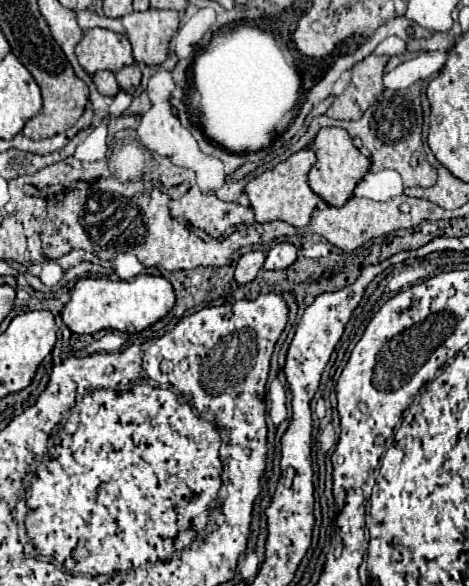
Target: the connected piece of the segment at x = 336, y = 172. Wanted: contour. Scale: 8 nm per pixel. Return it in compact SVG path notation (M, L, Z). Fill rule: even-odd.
M321 128L311 144L313 152L317 154L317 162L309 172L309 186L311 190L331 206L343 206L353 194L357 182L367 174L371 162L365 158L351 142L351 136L343 128Z

